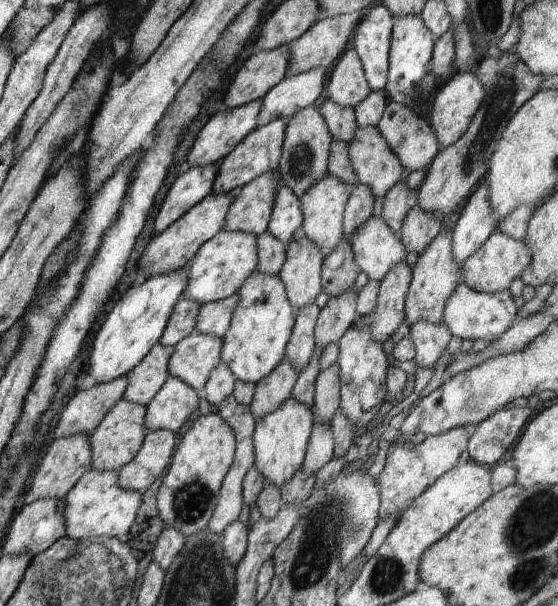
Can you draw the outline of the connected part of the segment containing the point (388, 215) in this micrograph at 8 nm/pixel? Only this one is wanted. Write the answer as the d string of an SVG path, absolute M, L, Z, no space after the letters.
M405 169L404 179L399 184L395 184L389 194L385 194L385 204L380 215L396 236L399 236L401 232L407 212L417 205L417 190L411 190L406 184L405 178L409 174L410 172Z

